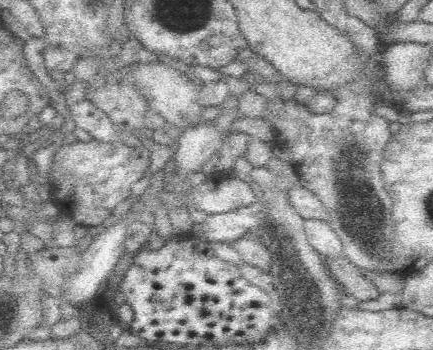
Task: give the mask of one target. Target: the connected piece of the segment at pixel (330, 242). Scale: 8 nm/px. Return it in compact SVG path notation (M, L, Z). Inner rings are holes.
M313 218L304 220L304 228L309 244L321 256L335 257L341 253L341 240L325 220Z

